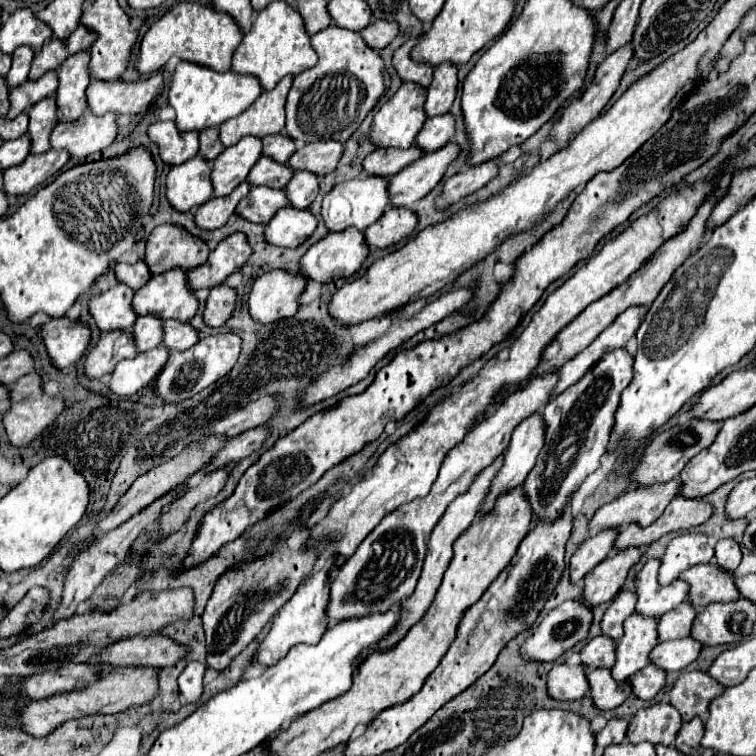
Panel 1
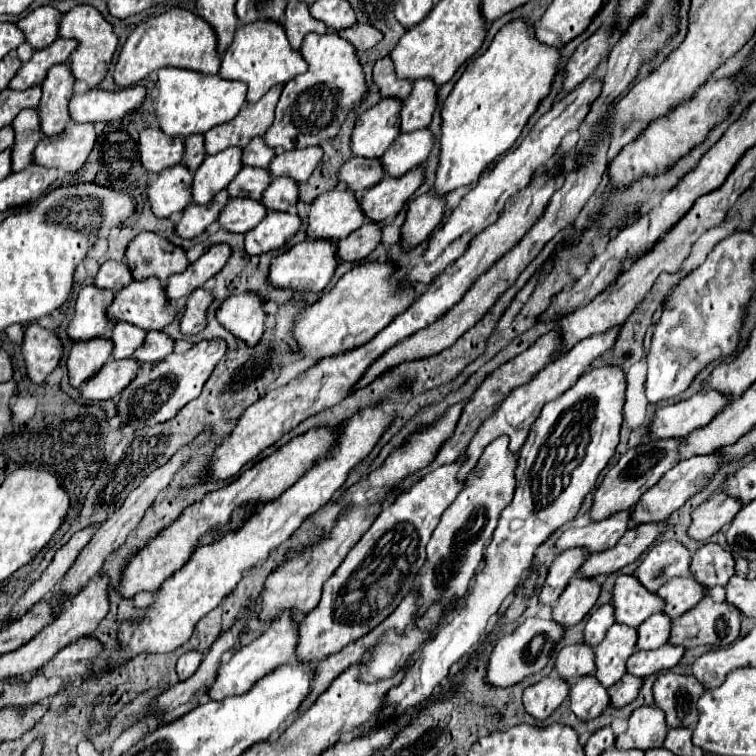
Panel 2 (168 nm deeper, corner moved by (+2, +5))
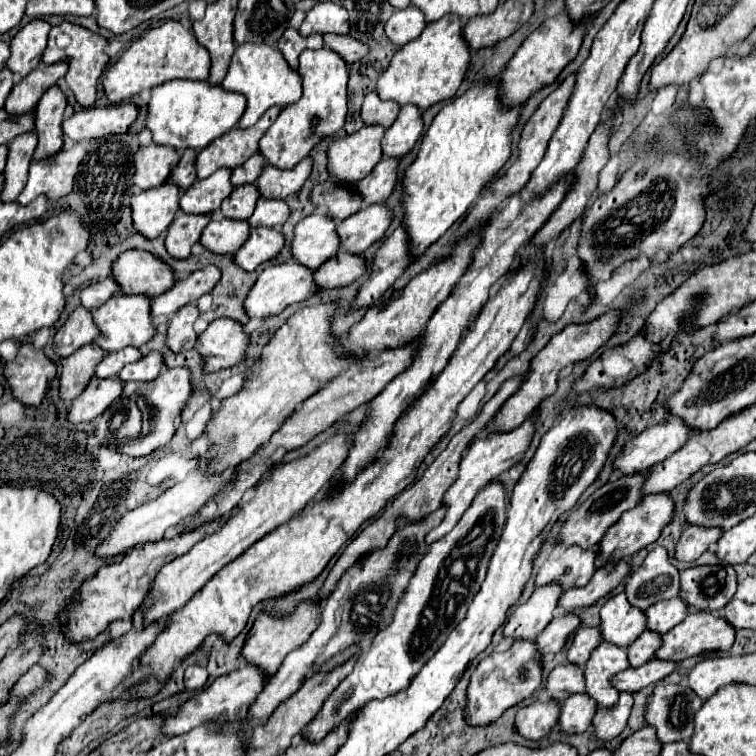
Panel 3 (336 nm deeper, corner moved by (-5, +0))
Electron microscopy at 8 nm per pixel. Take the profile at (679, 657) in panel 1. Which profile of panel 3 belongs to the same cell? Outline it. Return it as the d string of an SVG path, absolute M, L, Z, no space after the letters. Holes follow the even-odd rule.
M650 659L640 667L628 667L626 671L618 673L612 681L612 685L620 691L636 693L648 685L656 685L666 675L670 675L676 669L676 661L662 661L662 659Z

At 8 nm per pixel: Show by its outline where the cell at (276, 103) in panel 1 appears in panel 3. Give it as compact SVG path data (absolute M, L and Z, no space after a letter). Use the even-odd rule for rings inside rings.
M274 105L264 113L264 117L256 125L252 125L248 129L232 127L228 133L214 139L204 151L198 153L198 159L196 159L198 179L212 175L220 167L234 169L234 167L242 165L244 159L252 157L258 151L260 137L276 121L278 113L280 113L280 109Z

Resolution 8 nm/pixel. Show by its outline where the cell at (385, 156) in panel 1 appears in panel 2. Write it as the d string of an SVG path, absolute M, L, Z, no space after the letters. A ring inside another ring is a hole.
M351 158L343 164L343 168L339 168L339 182L345 182L345 186L355 194L365 192L383 178L383 170L379 166L379 160Z

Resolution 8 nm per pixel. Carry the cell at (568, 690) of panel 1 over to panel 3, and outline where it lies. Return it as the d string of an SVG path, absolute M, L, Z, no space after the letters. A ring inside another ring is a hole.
M556 699L534 701L534 703L518 709L518 713L516 713L518 731L526 739L532 739L532 741L542 739L558 723L558 709L560 709L560 703Z

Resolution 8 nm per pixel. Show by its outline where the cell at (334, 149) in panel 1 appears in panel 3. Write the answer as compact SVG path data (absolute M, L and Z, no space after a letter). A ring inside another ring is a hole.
M312 157L302 159L292 169L278 169L274 165L266 165L264 173L256 181L256 187L260 189L262 197L284 199L290 193L296 193L306 183L310 171L312 171Z

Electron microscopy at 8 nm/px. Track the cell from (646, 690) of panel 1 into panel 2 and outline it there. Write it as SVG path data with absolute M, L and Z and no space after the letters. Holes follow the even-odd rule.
M625 674L615 686L611 686L611 688L607 690L609 700L611 700L611 706L619 710L619 708L623 708L625 704L631 704L631 702L637 698L637 694L639 694L641 684L643 684L641 678L631 676L631 674Z

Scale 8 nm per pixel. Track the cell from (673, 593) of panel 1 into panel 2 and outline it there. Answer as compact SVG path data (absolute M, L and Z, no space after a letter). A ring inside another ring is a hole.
M625 574L615 580L611 604L615 608L615 622L631 628L637 628L651 614L661 612L663 608L663 600L657 594L647 592L637 578Z

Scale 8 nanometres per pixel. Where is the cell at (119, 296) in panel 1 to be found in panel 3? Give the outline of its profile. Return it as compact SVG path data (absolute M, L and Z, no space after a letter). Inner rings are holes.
M76 307L68 321L54 335L54 351L62 357L72 355L86 343L94 343L100 327L92 319L92 311L86 307Z

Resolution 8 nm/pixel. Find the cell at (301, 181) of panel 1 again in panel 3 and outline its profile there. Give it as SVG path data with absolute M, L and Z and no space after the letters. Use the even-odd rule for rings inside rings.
M260 199L248 223L252 227L282 227L290 217L290 207L284 199Z

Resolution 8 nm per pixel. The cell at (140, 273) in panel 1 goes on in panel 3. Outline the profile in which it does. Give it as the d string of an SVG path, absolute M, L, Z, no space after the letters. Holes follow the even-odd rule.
M106 277L102 281L96 281L96 283L88 285L88 287L84 287L80 299L82 299L82 305L86 309L98 309L110 297L114 297L118 291L120 291L120 285L112 277Z

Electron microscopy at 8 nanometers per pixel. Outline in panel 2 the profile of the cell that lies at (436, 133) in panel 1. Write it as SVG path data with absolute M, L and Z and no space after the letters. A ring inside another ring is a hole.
M429 130L399 134L379 160L385 176L399 178L405 172L417 168L429 156L431 146L433 146L433 138Z

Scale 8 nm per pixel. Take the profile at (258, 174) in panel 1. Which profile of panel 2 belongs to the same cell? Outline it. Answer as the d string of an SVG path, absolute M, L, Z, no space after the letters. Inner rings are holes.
M245 166L235 176L235 180L227 186L227 192L231 198L251 198L261 200L263 188L267 188L271 182L271 174L263 168L251 168Z

